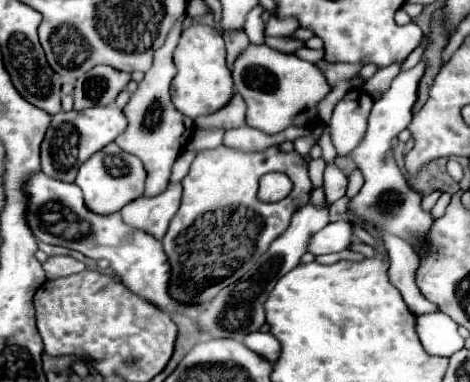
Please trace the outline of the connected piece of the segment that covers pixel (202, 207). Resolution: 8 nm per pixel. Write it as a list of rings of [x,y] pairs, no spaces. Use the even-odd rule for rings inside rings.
[[[224,144],[218,146],[218,148],[212,148],[212,150],[202,150],[202,152],[196,154],[196,158],[194,158],[194,162],[192,162],[192,166],[190,166],[190,172],[188,172],[186,178],[182,180],[182,186],[184,186],[184,192],[182,192],[180,210],[178,210],[176,216],[172,218],[172,222],[170,222],[170,226],[168,226],[168,232],[166,232],[166,236],[162,238],[164,252],[166,252],[166,256],[168,256],[168,260],[170,260],[170,266],[172,266],[170,294],[172,294],[176,300],[180,300],[180,302],[208,302],[208,300],[212,300],[222,288],[230,286],[232,282],[238,282],[238,280],[256,264],[256,260],[258,260],[262,254],[268,252],[268,246],[270,246],[280,234],[284,234],[284,230],[286,230],[288,224],[290,224],[292,212],[294,212],[300,204],[306,204],[308,198],[310,198],[310,192],[312,192],[312,182],[310,182],[310,176],[308,176],[308,164],[306,164],[306,160],[304,160],[298,152],[282,152],[280,146],[268,146],[266,150],[260,150],[260,152],[242,152],[242,150],[236,150],[236,148],[228,148],[228,146],[224,146]],[[272,170],[274,170],[274,172],[284,172],[284,174],[294,182],[294,190],[292,190],[290,196],[286,196],[284,200],[274,202],[274,204],[266,204],[266,202],[260,202],[260,200],[256,198],[258,180],[260,180],[262,174],[272,172]]]

